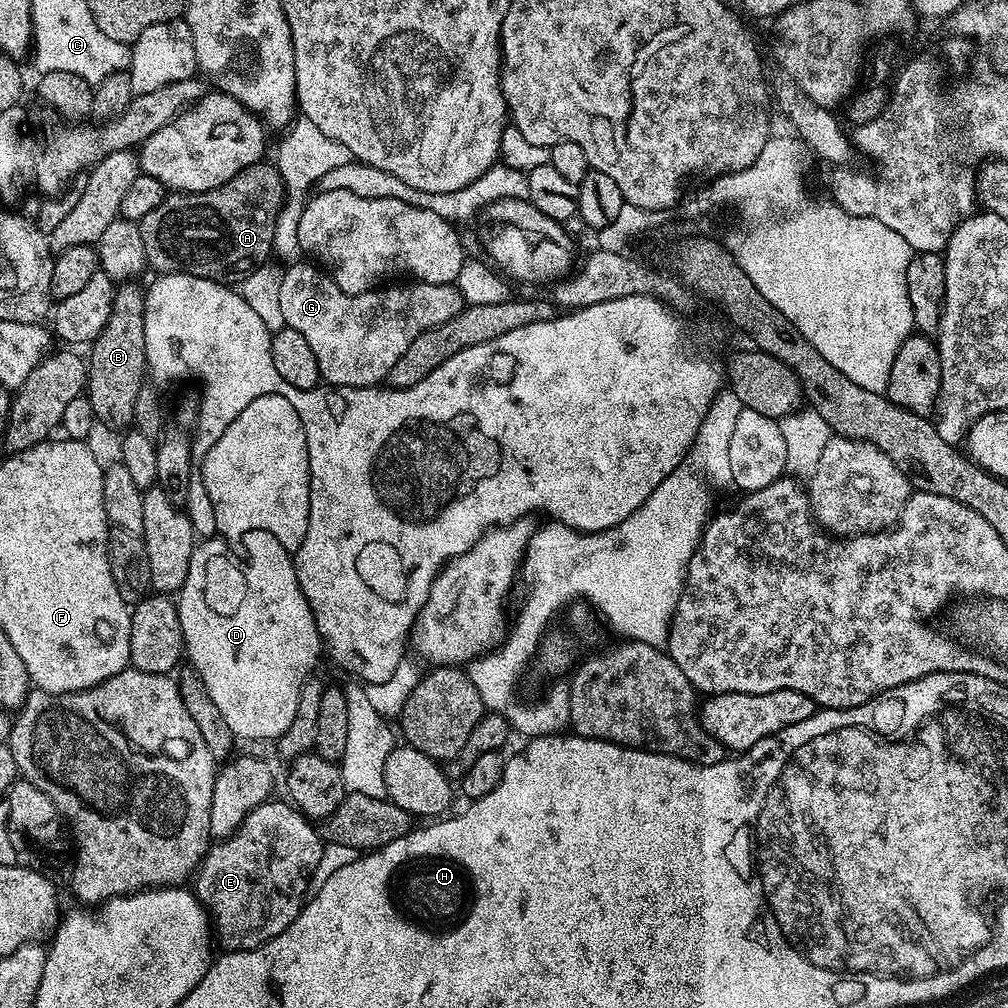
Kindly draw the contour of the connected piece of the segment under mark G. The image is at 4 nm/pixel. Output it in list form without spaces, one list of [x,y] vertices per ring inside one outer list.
[[[307,263],[296,264],[293,268],[282,272],[278,290],[278,306],[282,312],[284,324],[298,330],[298,334],[302,334],[302,338],[306,338],[310,350],[314,350],[314,358],[318,362],[321,377],[332,386],[369,387],[368,372],[387,374],[390,366],[394,366],[394,362],[398,362],[398,358],[402,358],[402,354],[406,354],[410,342],[414,342],[414,338],[418,338],[418,334],[454,318],[456,313],[466,307],[465,300],[455,284],[404,282],[401,283],[404,284],[401,288],[384,286],[366,294],[348,296],[333,282],[332,277],[321,271],[315,263]]]

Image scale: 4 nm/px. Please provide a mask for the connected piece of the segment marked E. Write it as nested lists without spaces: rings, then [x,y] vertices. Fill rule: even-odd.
[[[276,799],[250,809],[232,835],[217,839],[216,845],[205,851],[195,873],[194,895],[210,917],[215,939],[217,936],[228,950],[261,948],[266,941],[273,940],[282,934],[282,930],[289,928],[306,903],[304,891],[308,888],[308,879],[324,856],[324,844],[316,833],[317,825],[299,808]]]

